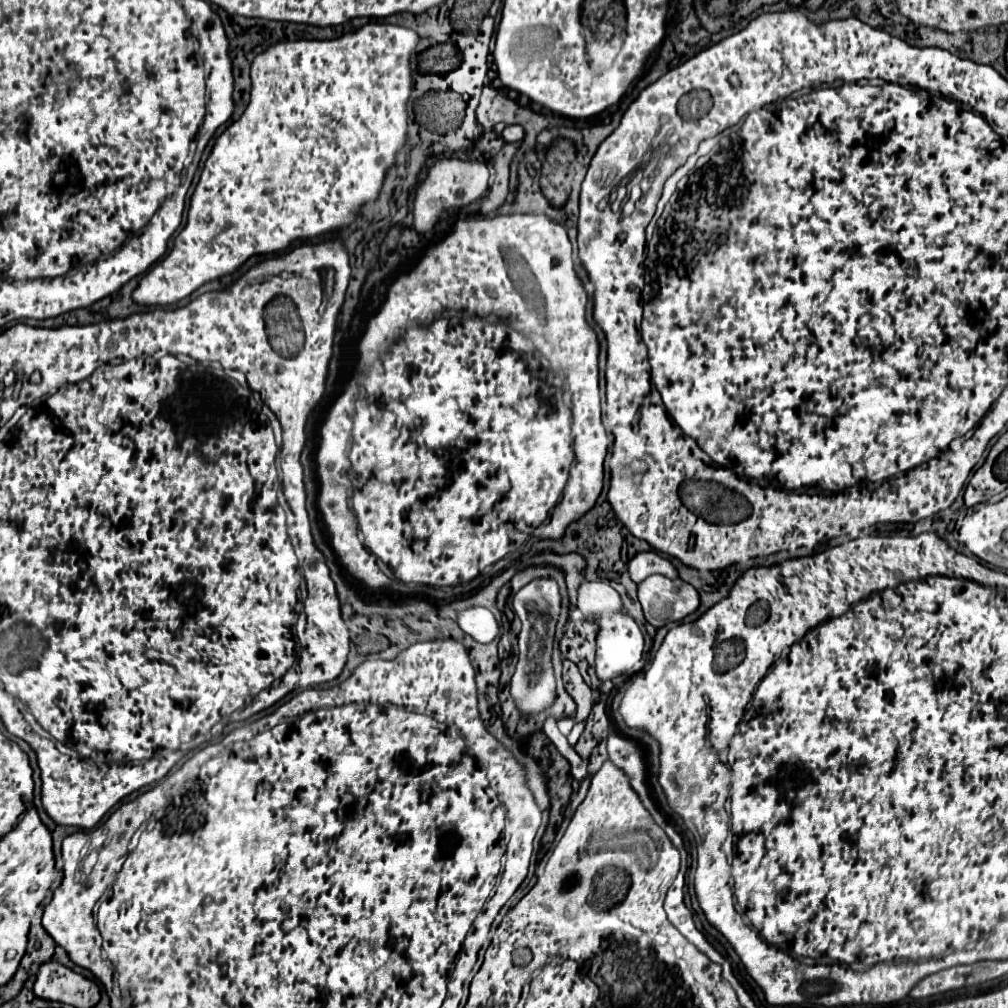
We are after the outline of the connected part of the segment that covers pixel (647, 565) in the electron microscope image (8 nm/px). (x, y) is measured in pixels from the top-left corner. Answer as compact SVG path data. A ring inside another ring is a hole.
M646 551L646 553L638 553L630 563L628 563L628 571L630 571L630 577L634 583L640 583L644 581L646 577L654 575L654 573L660 573L664 577L670 577L670 579L676 579L678 577L678 571L676 567L662 555L654 553L654 551Z

